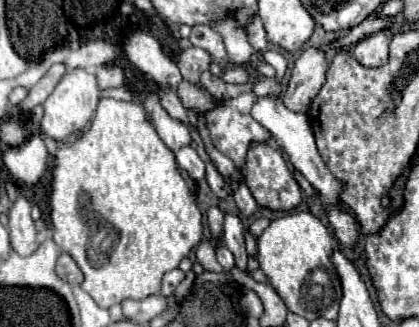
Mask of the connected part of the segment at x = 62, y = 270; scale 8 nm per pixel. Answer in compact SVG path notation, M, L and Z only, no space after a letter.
M66 252L58 258L56 274L58 274L64 282L70 282L70 284L74 284L74 286L78 286L78 284L84 280L82 270L80 270L80 268L78 268L78 264L72 260L72 256L70 256L70 254L66 254Z

